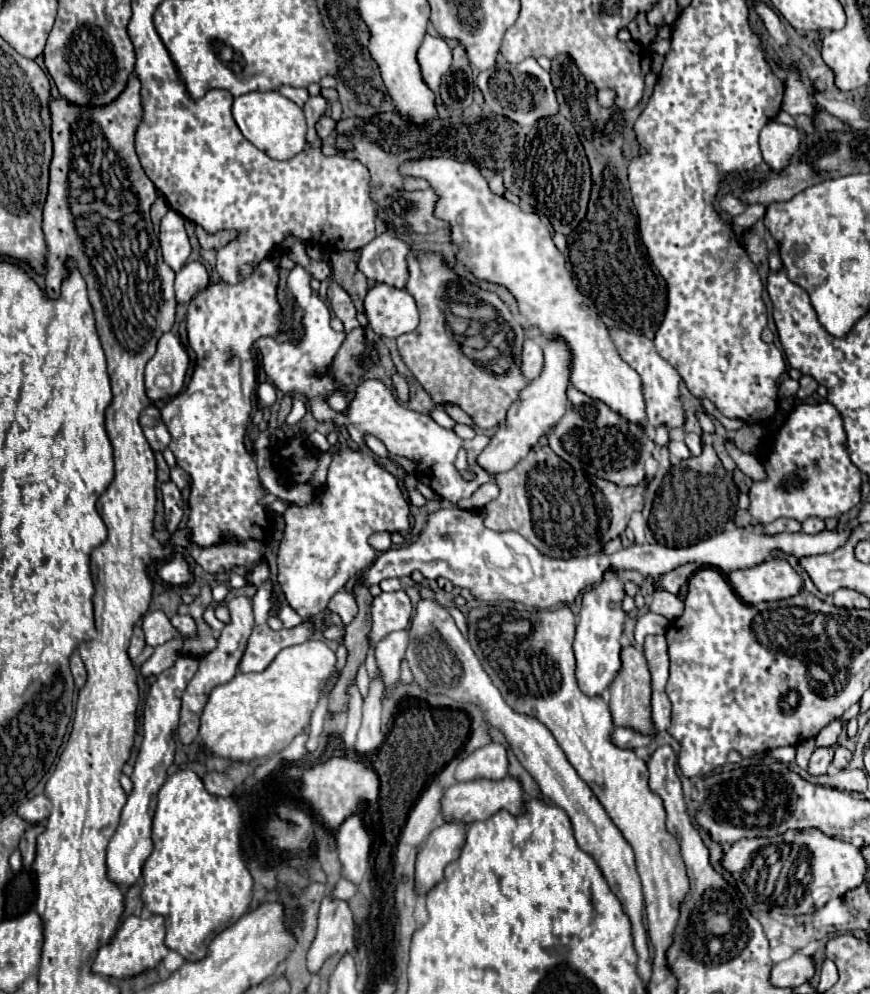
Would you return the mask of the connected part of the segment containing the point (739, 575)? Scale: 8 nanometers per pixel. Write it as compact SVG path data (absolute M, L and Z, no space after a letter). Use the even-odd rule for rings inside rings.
M767 558L753 568L733 570L729 582L735 594L747 604L783 600L799 594L803 578L785 558Z

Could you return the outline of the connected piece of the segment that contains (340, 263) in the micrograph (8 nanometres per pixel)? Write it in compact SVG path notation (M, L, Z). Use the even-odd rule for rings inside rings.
M333 252L331 254L331 266L333 266L333 278L339 286L343 286L349 296L353 298L359 312L363 312L363 298L369 290L367 278L355 270L355 262L359 260L359 252Z

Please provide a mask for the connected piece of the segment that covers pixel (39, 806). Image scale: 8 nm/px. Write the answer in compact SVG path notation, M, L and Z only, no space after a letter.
M39 794L39 796L27 800L27 802L21 804L19 810L17 810L17 814L19 814L25 822L29 822L29 824L45 822L47 816L49 816L49 812L51 812L51 802L49 802L49 798L47 798L45 794Z

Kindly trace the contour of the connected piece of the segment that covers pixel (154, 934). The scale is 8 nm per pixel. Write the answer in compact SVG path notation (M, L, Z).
M129 916L121 922L115 938L103 946L95 958L93 972L101 976L111 976L111 978L127 978L127 976L137 976L145 970L155 968L169 952L165 948L165 920L163 916L151 916L147 920L139 916Z

